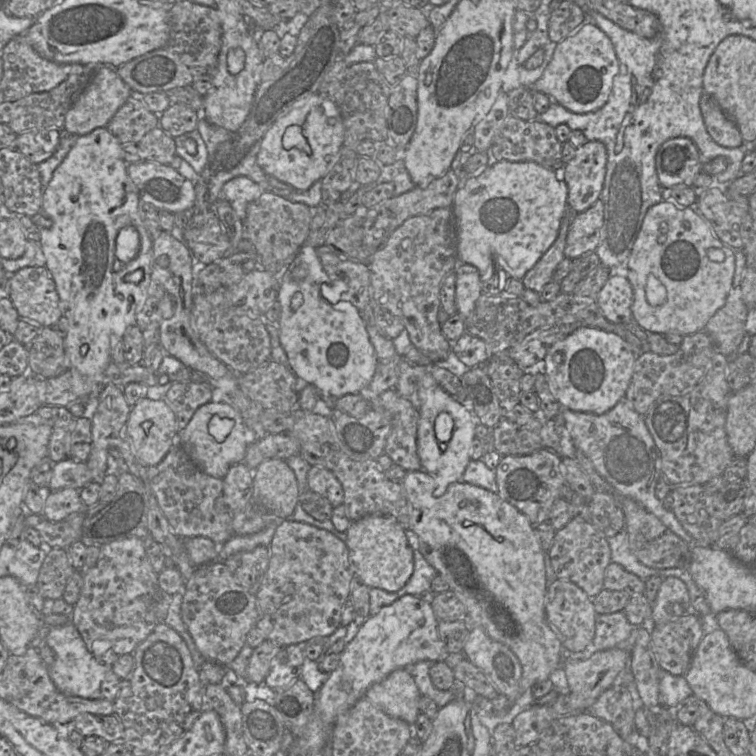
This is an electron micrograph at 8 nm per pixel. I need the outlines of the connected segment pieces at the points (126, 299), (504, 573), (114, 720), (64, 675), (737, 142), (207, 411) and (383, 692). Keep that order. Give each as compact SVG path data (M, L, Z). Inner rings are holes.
M99 127L88 134L79 136L70 151L54 170L51 180L45 187L42 196L42 212L46 213L52 221L49 228L40 228L40 245L46 258L45 267L50 272L59 295L63 317L66 320L66 330L64 333L64 347L66 357L72 368L77 369L83 376L87 378L99 378L107 368L112 359L113 343L119 338L122 338L127 329L136 323L137 314L143 308L148 295L148 288L151 282L152 272L152 257L153 257L153 240L144 225L144 222L139 213L139 204L141 202L137 187L132 182L127 173L128 164L124 160L122 144L120 141L107 129L107 127ZM125 226L133 226L137 229L140 238L140 250L137 256L128 263L122 263L115 257L115 241L120 231Z
M424 470L407 472L401 484L404 488L408 504L408 528L417 535L419 551L423 557L437 571L438 575L442 576L447 581L450 590L453 591L464 604L466 608L464 622L468 628L470 630L475 627L482 628L491 639L503 643L517 656L522 667L519 695L523 694L534 684L548 679L551 673L563 664L565 649L547 621L546 593L549 585L545 568L546 551L542 548L535 525L531 523L528 517L519 508L500 497L498 493L466 483L463 480L449 485L446 492L440 497L434 496L434 490L436 489L435 479Z
M81 713L74 719L74 722L76 730L84 737L97 736L103 738L107 743L123 743L124 725L115 714L93 715Z
M72 622L51 628L45 642L55 653L55 661L51 666L48 666L48 673L55 687L61 693L85 699L102 698L101 683L106 674L112 671L112 665L118 655L112 650L107 650L102 655L90 653Z
M703 92L699 106L706 129L717 144L726 148L737 148L744 143L735 122L711 95Z
M209 402L200 406L187 426L178 433L178 443L193 463L205 474L216 479L223 479L231 466L244 461L251 441L239 411L224 402Z
M409 668L394 670L382 681L371 685L364 694L387 715L414 725L420 714L421 693Z

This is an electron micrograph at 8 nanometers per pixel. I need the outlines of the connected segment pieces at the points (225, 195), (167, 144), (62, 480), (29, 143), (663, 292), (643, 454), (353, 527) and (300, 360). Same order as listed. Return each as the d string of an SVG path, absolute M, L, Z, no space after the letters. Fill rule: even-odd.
M237 176L223 185L221 197L230 203L243 223L248 204L258 199L263 191L261 186L252 179L246 176Z
M160 126L149 131L137 144L142 160L168 165L176 155L176 143Z
M66 458L53 464L48 489L50 491L64 488L81 489L92 481L94 475L85 462Z
M44 128L17 135L16 149L38 165L53 155L61 139L61 130Z
M662 200L646 212L627 267L627 279L633 288L632 321L646 332L662 335L673 332L686 336L705 331L710 318L725 305L732 287L735 255L732 248L715 236L709 222L695 207L679 207L672 201ZM709 248L720 249L724 254L724 260L709 260L706 254Z
M625 397L621 398L612 409L600 415L568 408L564 408L563 414L565 427L575 448L591 460L597 472L615 492L637 501L691 547L694 546L692 536L683 528L675 514L663 506L663 502L656 495L656 485L662 475L662 461L660 451L645 423L644 415L639 414Z
M383 514L367 515L351 522L346 536L345 543L353 573L368 588L396 592L405 586L414 570L413 551L407 541L405 529L394 517Z
M306 242L279 278L277 300L281 306L278 322L279 340L289 366L300 382L311 384L321 396L334 399L346 394L366 391L378 364L360 311L350 302L329 304L321 295L321 285L329 284L316 248ZM301 293L302 305L295 311L290 307L294 294Z

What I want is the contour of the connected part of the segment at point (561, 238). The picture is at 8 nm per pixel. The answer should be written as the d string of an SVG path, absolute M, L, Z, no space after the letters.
M570 206L566 208L557 239L521 280L525 288L540 293L543 287L552 281L557 265L565 258L567 233L576 214Z

